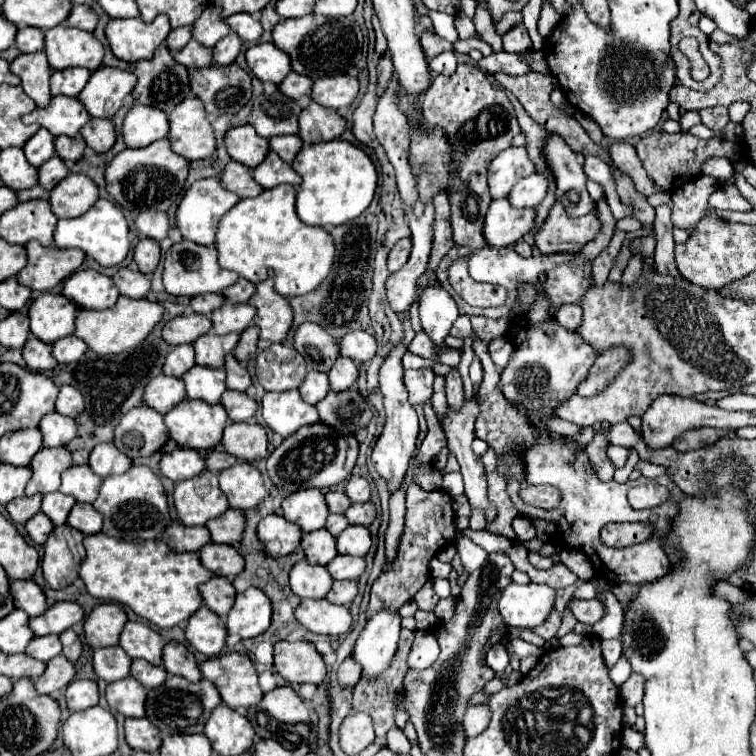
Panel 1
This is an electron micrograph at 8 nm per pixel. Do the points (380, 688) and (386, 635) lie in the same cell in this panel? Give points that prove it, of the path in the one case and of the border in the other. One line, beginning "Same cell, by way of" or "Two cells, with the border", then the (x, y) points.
Two cells, with the border (362, 674), (367, 679), (375, 681), (375, 679), (378, 679), (386, 672), (397, 652), (400, 628), (402, 626)

